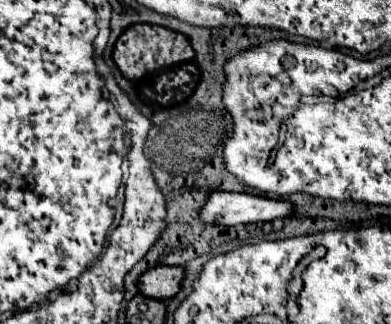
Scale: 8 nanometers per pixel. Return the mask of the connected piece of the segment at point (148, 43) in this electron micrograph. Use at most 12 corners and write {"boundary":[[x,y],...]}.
{"boundary":[[132,25],[112,53],[126,79],[188,61],[186,35]]}

